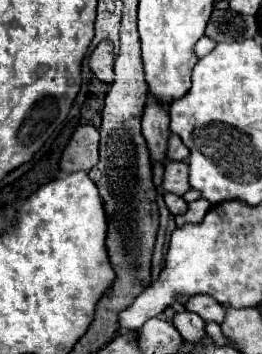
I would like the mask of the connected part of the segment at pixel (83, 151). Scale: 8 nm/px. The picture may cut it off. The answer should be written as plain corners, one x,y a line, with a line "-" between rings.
84,125
74,131
68,147
62,153
60,169
64,173
90,171
98,163
98,131
92,125

